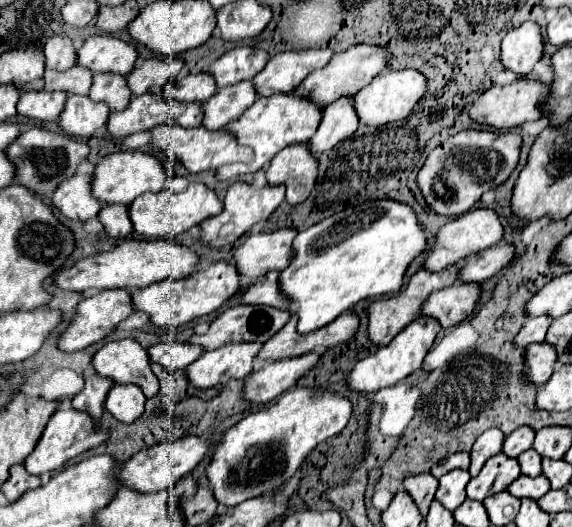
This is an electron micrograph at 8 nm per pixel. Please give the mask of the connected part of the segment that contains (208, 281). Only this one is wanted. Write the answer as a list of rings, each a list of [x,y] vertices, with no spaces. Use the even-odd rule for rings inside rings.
[[[218,261],[218,263],[210,263],[204,269],[196,269],[194,273],[190,273],[184,279],[178,279],[178,281],[164,279],[160,283],[148,285],[144,289],[134,289],[134,291],[130,291],[130,297],[134,297],[134,309],[148,315],[152,325],[180,327],[180,325],[190,323],[196,317],[216,311],[224,301],[228,301],[232,295],[236,295],[240,291],[238,281],[240,281],[240,275],[238,275],[236,267],[232,263]]]

